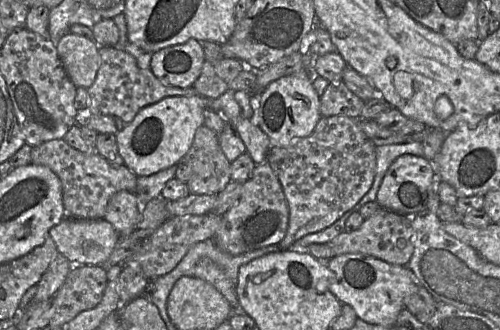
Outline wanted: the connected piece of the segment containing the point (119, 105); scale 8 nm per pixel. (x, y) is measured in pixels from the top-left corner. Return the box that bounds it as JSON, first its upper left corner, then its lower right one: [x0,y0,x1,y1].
[87,46,195,124]

